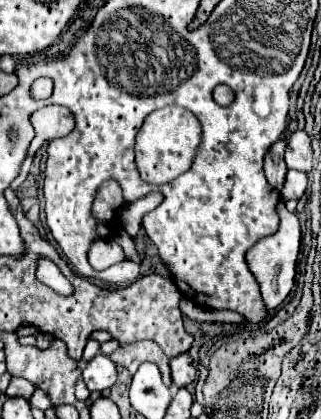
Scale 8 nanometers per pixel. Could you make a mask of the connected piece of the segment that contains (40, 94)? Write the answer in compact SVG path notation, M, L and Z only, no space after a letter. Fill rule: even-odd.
M45 77L37 79L37 81L31 85L31 97L35 97L35 101L47 99L47 97L51 95L51 91L53 91L53 81L51 81L51 79L45 79Z

